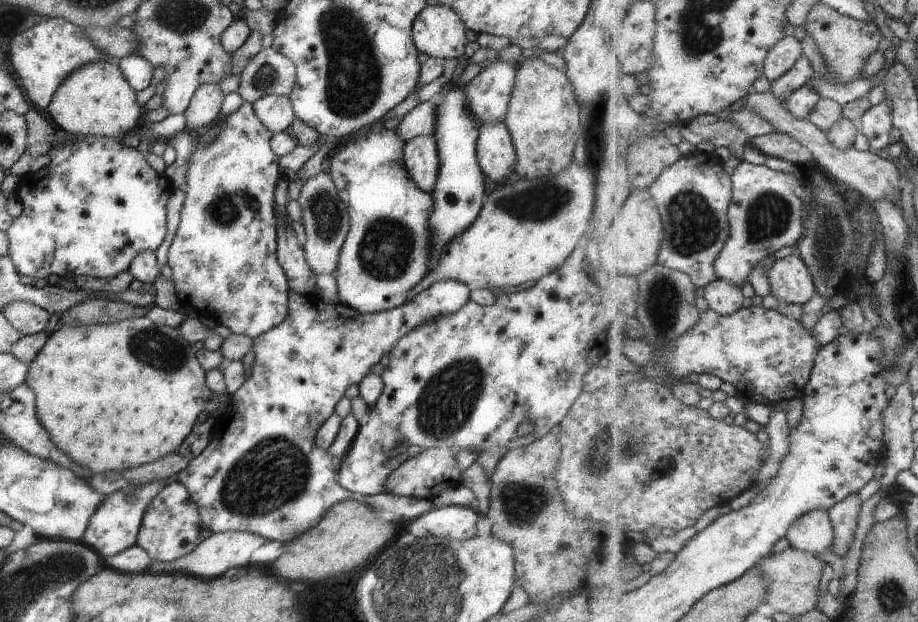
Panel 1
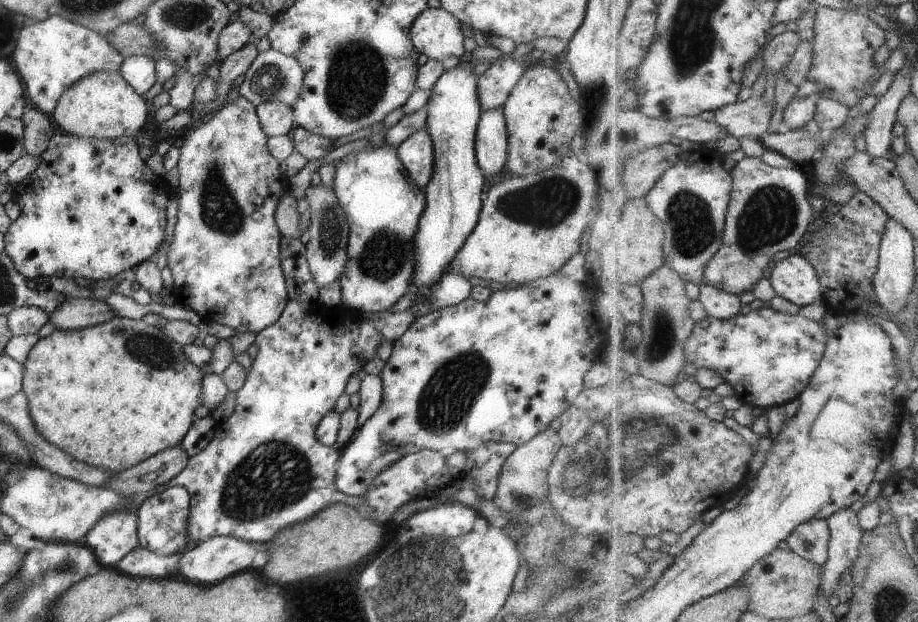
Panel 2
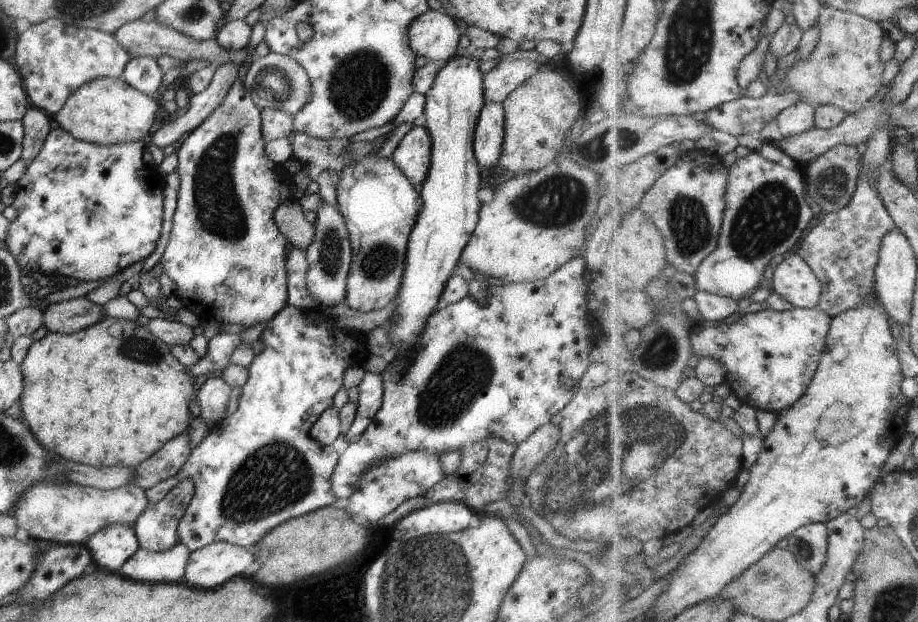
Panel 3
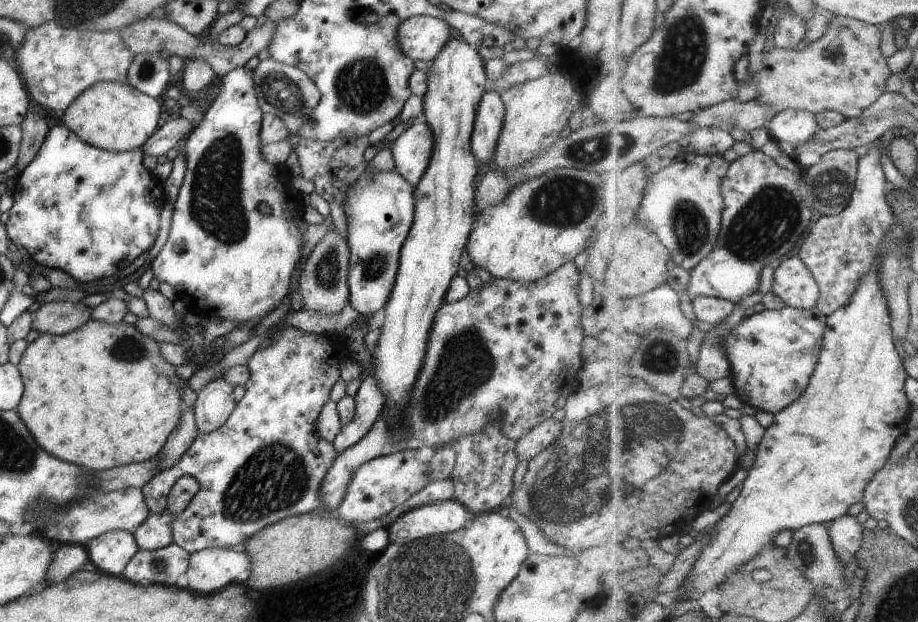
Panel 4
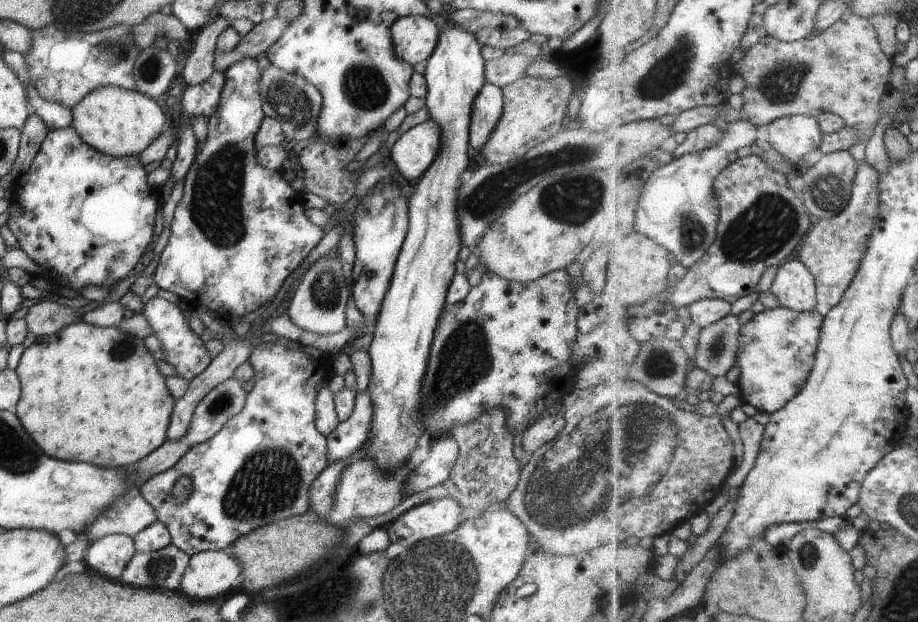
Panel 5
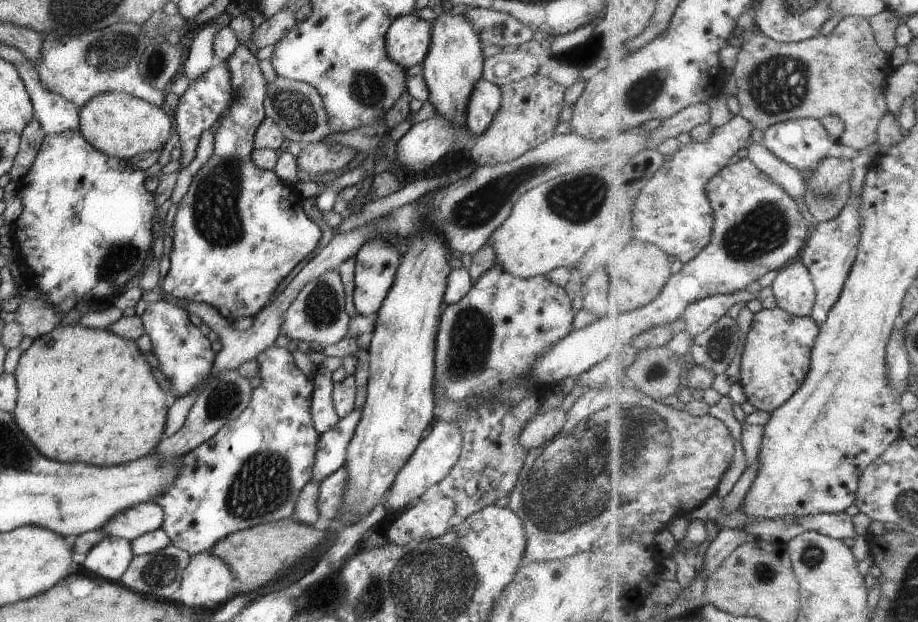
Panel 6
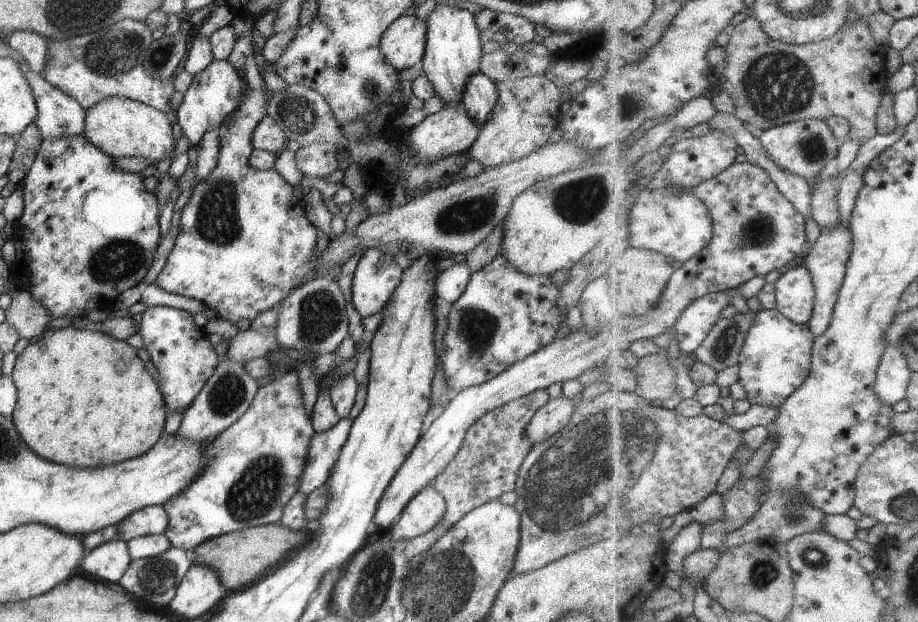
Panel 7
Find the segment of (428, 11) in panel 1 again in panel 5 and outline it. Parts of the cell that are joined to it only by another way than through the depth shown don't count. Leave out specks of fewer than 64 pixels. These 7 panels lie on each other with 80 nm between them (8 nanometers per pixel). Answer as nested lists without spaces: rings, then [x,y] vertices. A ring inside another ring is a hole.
[[[405,15],[390,28],[394,55],[410,65],[421,62],[433,52],[440,31],[430,16]]]

